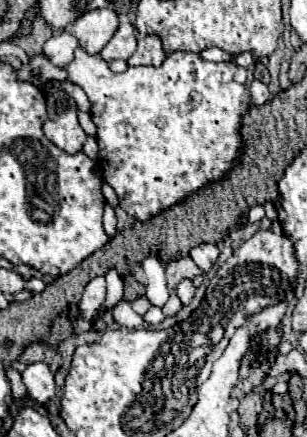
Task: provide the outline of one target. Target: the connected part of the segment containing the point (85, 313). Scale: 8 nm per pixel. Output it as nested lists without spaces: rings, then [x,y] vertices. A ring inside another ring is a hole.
[[[95,276],[93,280],[87,282],[79,308],[81,308],[81,318],[85,320],[93,320],[95,312],[99,310],[99,306],[105,300],[105,278],[103,276]]]

